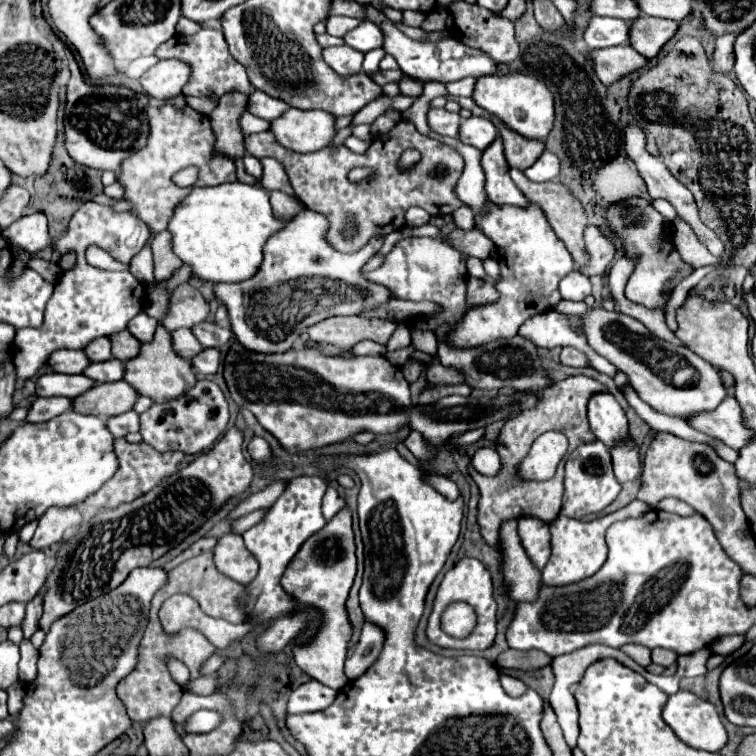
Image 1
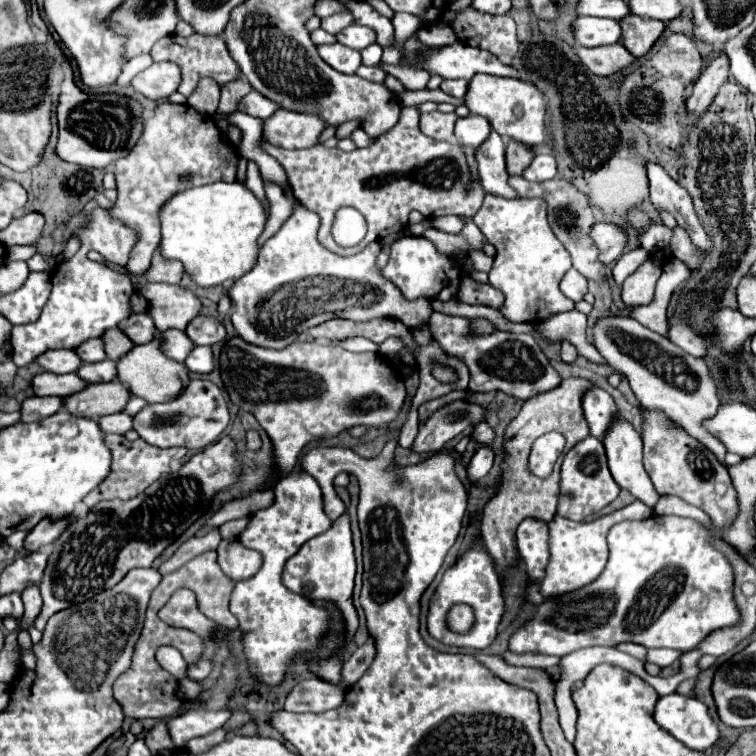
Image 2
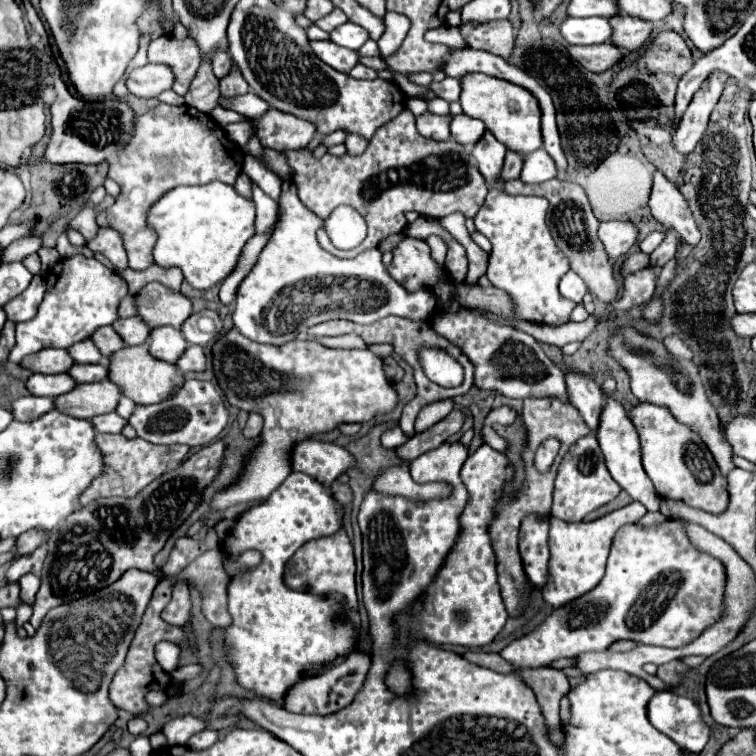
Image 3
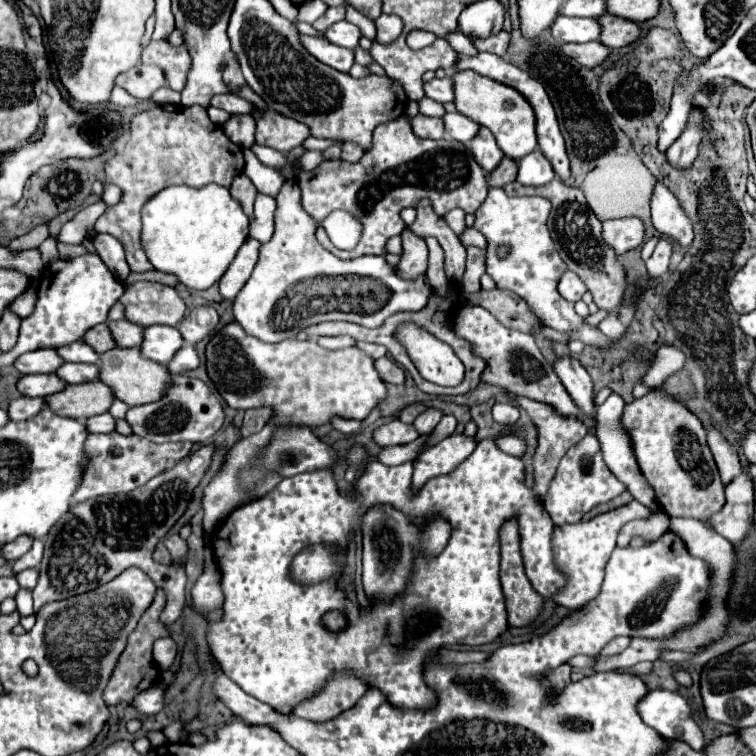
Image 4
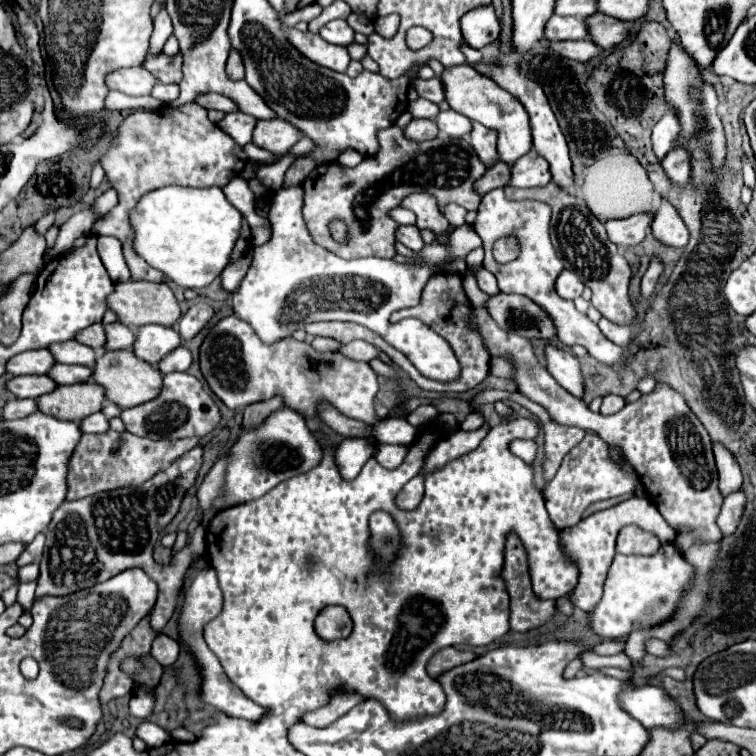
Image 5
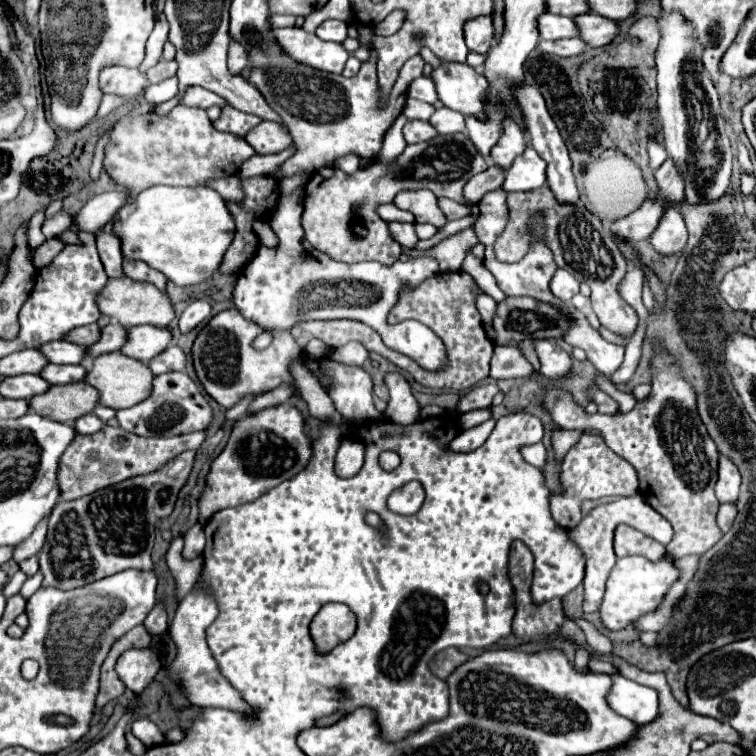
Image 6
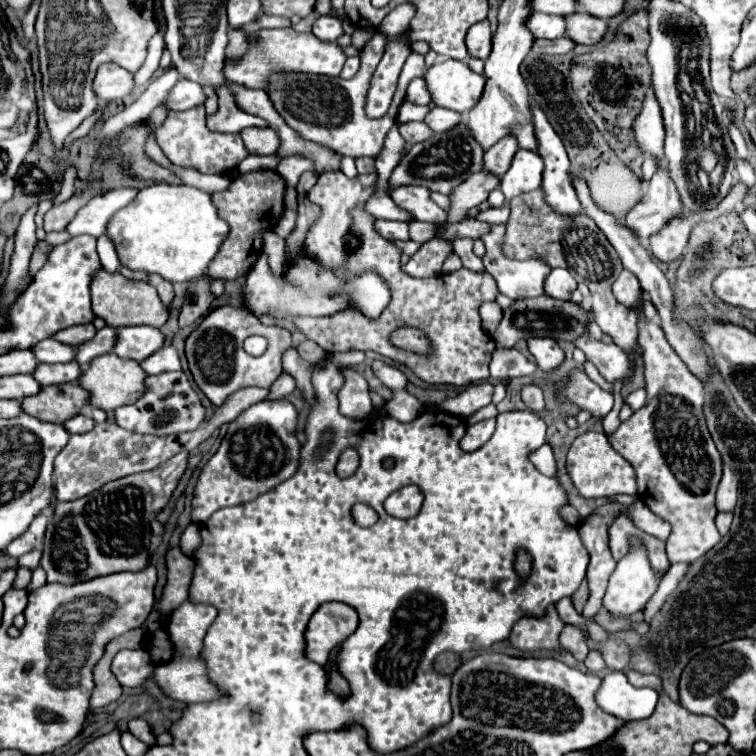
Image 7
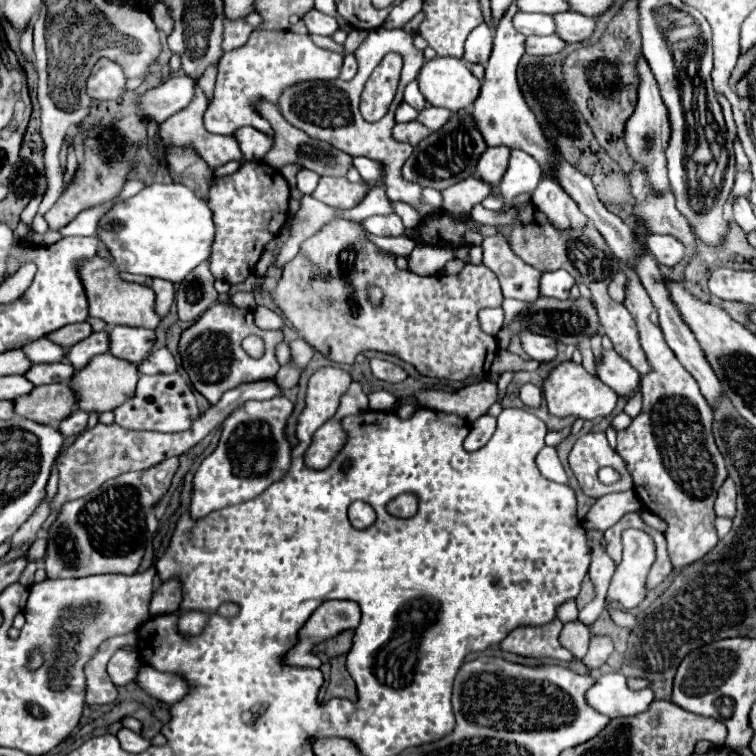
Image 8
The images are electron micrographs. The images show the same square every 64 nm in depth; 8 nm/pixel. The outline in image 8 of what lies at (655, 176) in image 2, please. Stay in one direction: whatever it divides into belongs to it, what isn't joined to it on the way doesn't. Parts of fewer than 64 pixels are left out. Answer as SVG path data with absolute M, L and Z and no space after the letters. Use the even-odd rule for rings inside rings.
M652 234L648 238L648 250L664 266L676 266L686 254L684 244L678 242L674 236L668 236L668 234L664 234L664 236Z

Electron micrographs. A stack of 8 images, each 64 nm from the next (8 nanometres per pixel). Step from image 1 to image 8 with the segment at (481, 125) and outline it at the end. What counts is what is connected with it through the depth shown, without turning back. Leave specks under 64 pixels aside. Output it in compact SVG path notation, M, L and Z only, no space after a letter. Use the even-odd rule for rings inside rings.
M428 106L428 108L422 108L420 112L418 112L418 122L420 124L424 124L428 130L436 130L436 128L442 128L446 122L448 122L448 118L452 116L452 112L450 110L446 110L446 108L436 108L436 106Z

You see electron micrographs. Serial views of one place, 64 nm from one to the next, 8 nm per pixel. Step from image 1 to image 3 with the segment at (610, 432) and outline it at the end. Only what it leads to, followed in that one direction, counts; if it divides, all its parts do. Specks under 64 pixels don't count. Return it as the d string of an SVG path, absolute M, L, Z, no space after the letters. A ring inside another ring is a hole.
M566 370L564 380L566 380L566 386L568 386L570 402L580 412L580 416L584 418L588 428L592 432L596 432L598 416L600 416L602 406L606 402L606 396L602 394L600 386L592 378L588 378L586 374L580 374L576 370Z

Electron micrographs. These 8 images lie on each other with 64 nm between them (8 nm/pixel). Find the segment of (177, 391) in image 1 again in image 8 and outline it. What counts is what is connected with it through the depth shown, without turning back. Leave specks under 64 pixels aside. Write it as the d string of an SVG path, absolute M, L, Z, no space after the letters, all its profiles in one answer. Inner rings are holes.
M100 354L96 356L92 362L88 362L80 372L76 372L68 386L72 386L72 390L76 392L76 406L84 412L106 412L113 411L116 406L120 406L122 402L126 402L130 396L134 396L136 390L136 382L138 382L138 368L132 362L120 360L116 356Z

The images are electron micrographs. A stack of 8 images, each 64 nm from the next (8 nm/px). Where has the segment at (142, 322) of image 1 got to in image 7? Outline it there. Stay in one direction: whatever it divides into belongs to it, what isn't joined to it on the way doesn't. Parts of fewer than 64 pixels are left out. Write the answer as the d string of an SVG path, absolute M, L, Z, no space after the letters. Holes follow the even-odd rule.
M104 326L100 332L96 332L96 336L94 336L92 340L86 340L84 344L80 344L80 346L76 348L76 362L78 362L80 366L84 366L84 364L88 364L92 358L96 358L96 356L100 356L100 354L112 352L114 342L116 342L116 330Z

